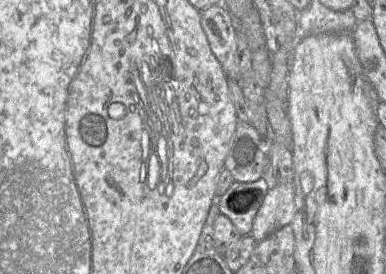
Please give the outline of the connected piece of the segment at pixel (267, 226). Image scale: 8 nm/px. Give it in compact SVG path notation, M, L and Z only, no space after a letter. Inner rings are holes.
M279 183L268 190L250 234L257 243L291 224L295 216L294 197L294 183Z

